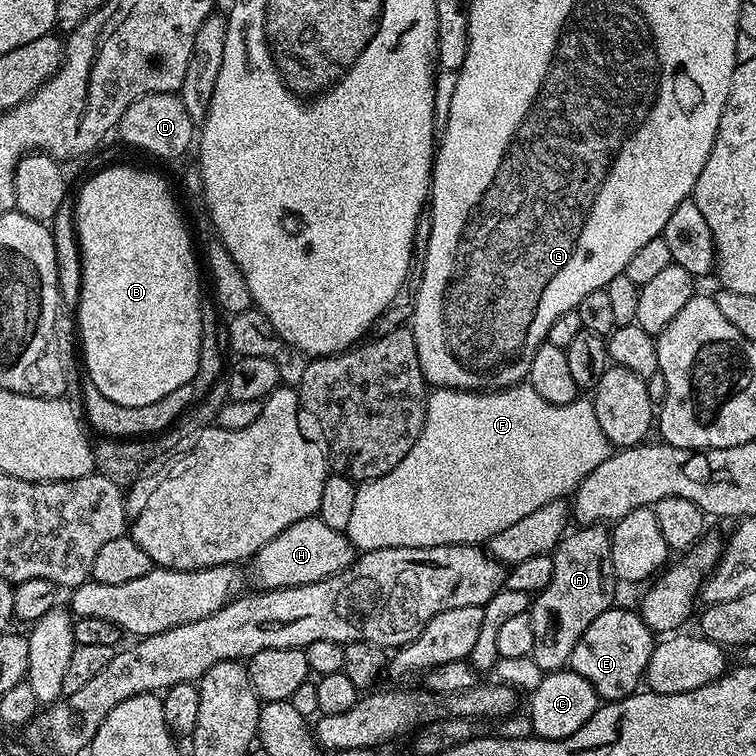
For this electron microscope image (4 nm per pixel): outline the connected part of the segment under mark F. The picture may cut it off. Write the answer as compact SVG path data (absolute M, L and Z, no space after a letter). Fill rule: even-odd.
M521 382L514 388L502 388L499 390L485 390L473 392L471 390L457 390L454 388L436 388L429 395L426 418L422 426L422 434L418 434L418 442L410 446L410 454L390 470L390 474L382 474L377 480L363 481L357 487L354 498L354 511L350 517L350 526L346 533L348 541L361 553L374 550L386 550L387 548L429 548L430 546L446 546L447 544L474 544L483 545L498 530L506 530L506 526L514 526L526 514L534 514L542 506L546 506L552 500L559 500L575 492L576 488L614 451L609 444L606 434L602 432L602 426L598 426L598 414L594 414L594 406L591 399L578 398L566 406L558 406L554 402L546 402L541 398L538 390L534 390L527 382Z

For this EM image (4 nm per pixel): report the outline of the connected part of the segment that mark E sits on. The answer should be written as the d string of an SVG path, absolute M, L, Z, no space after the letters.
M613 606L607 608L578 638L574 654L570 654L567 667L577 672L596 691L601 701L621 700L641 687L648 671L650 654L654 647L654 633L648 629L639 611Z

